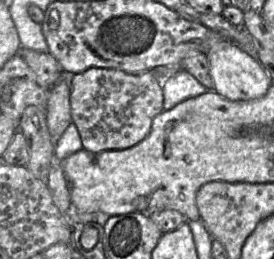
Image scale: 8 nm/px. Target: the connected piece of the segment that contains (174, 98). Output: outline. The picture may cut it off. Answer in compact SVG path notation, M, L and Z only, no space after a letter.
M169 68L162 82L163 109L170 110L186 99L204 94L208 89L181 68Z

